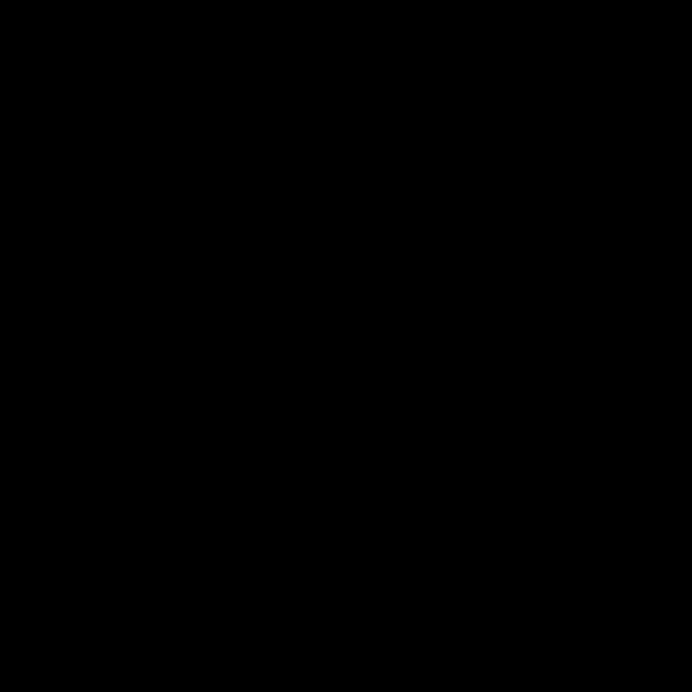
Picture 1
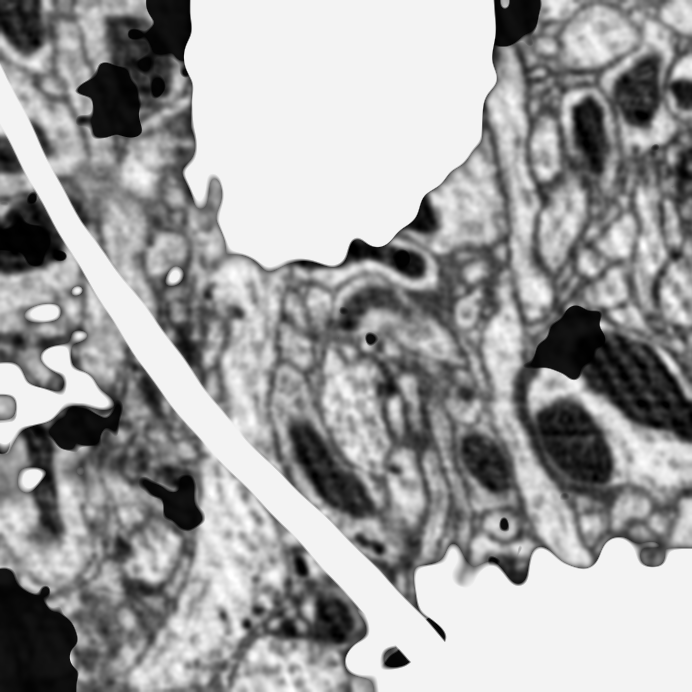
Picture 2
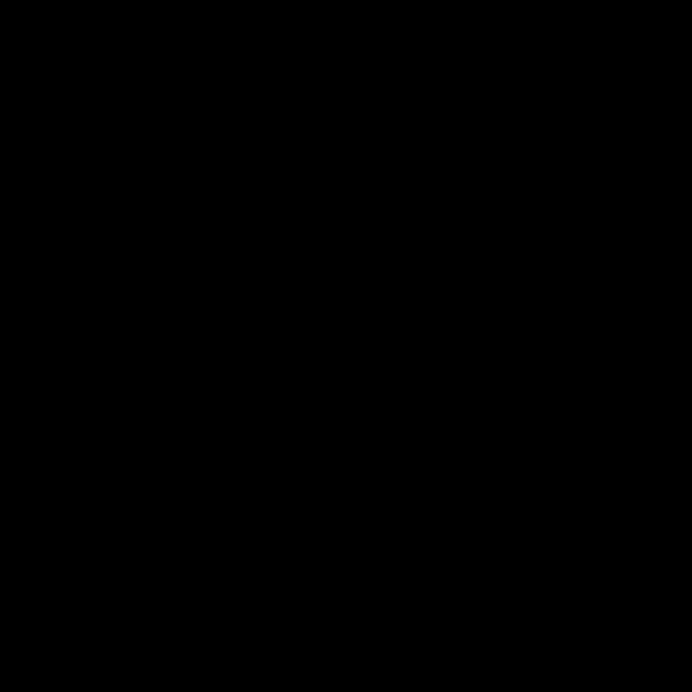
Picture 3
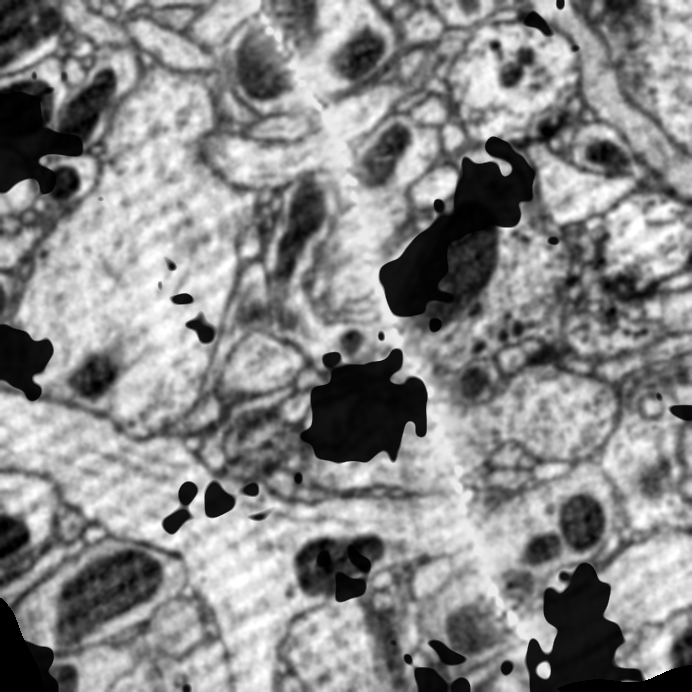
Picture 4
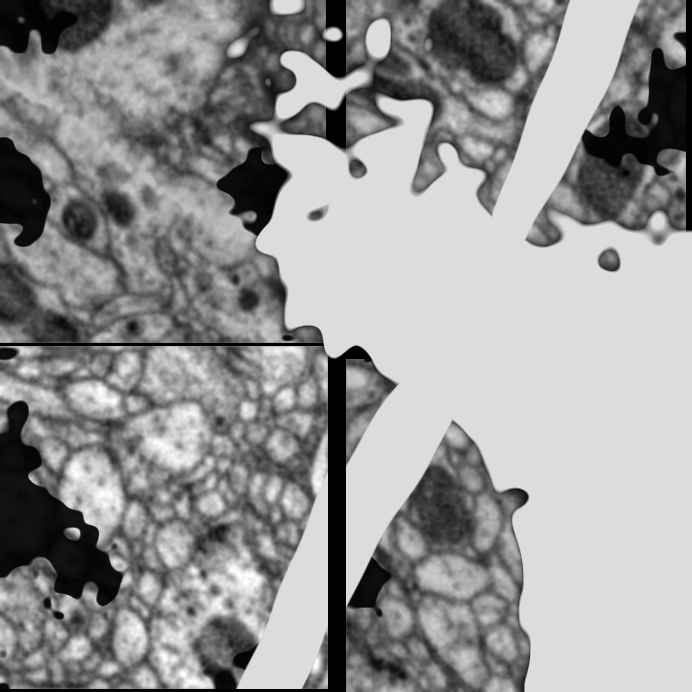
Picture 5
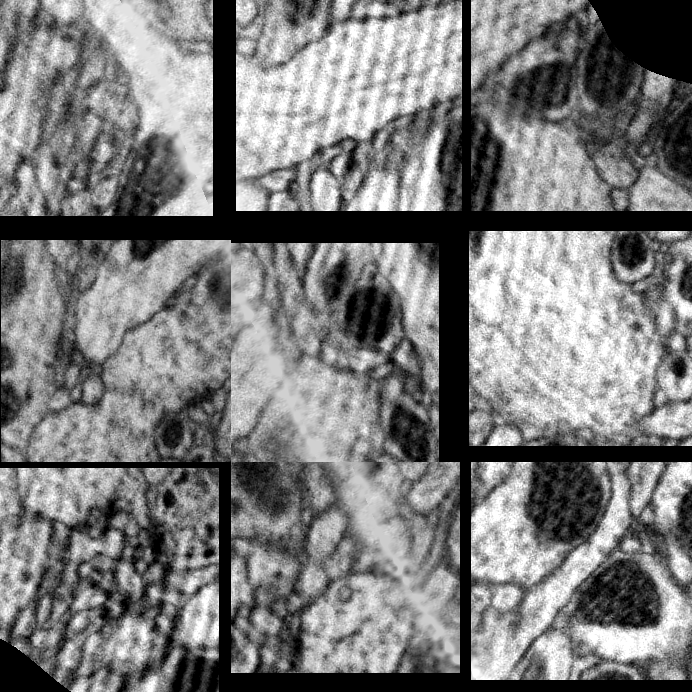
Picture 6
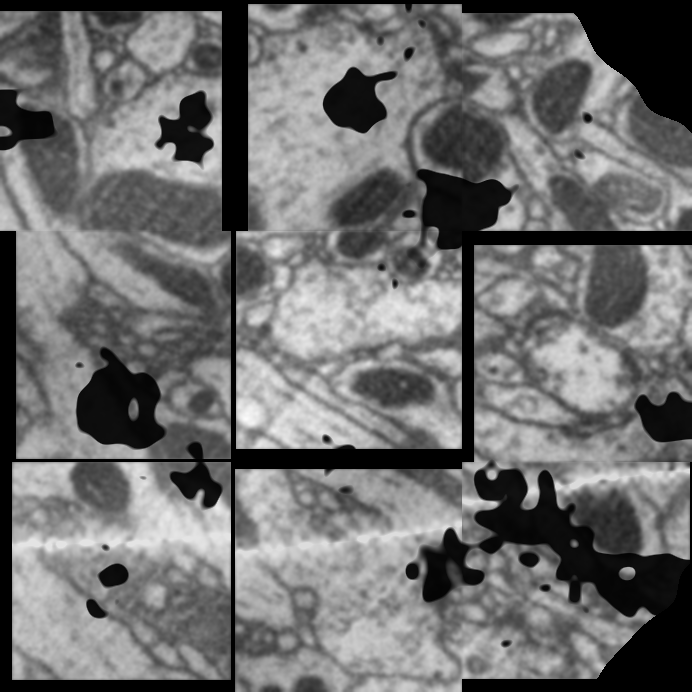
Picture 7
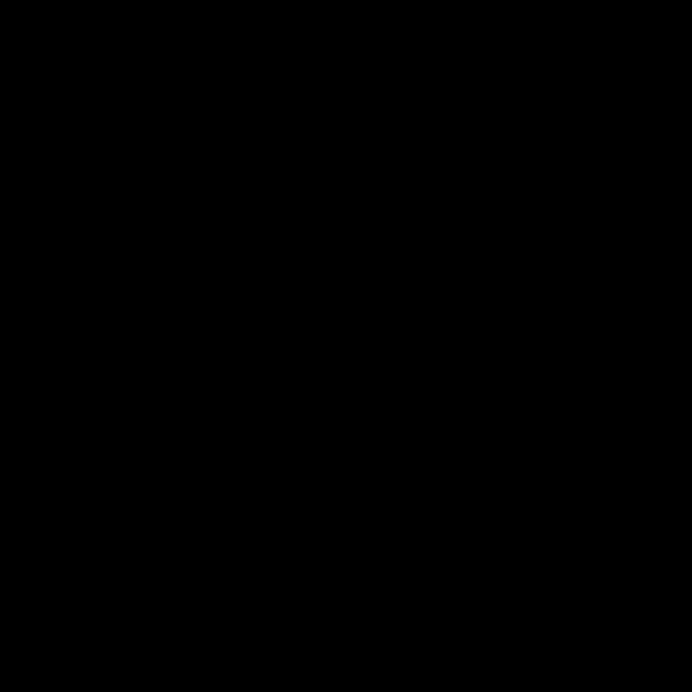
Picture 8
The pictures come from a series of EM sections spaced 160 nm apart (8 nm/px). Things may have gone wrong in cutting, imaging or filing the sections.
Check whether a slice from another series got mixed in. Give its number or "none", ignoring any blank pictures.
5

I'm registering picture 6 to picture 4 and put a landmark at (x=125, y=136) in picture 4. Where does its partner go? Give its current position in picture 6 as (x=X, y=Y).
(x=611, y=327)

